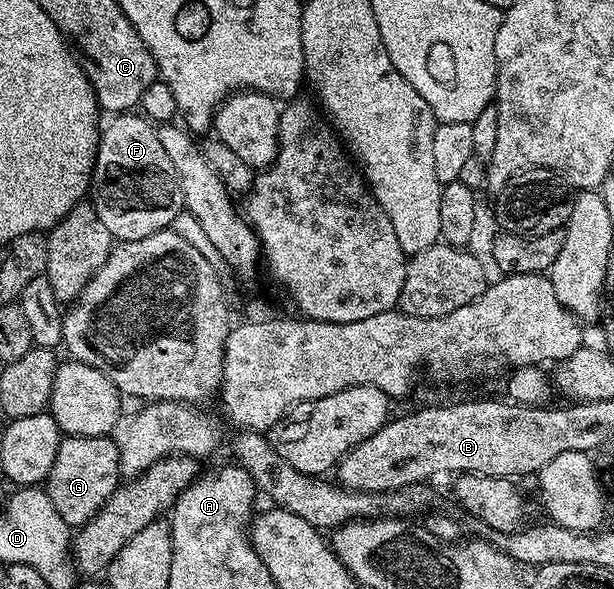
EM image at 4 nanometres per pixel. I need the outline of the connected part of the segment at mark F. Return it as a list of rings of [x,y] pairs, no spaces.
[[[117,114],[110,120],[113,121],[104,125],[91,177],[93,209],[99,214],[103,226],[111,230],[113,239],[117,242],[138,240],[147,238],[147,234],[164,232],[177,215],[182,215],[183,201],[175,166],[171,166],[171,158],[167,158],[167,153],[163,151],[157,128],[140,114]]]

